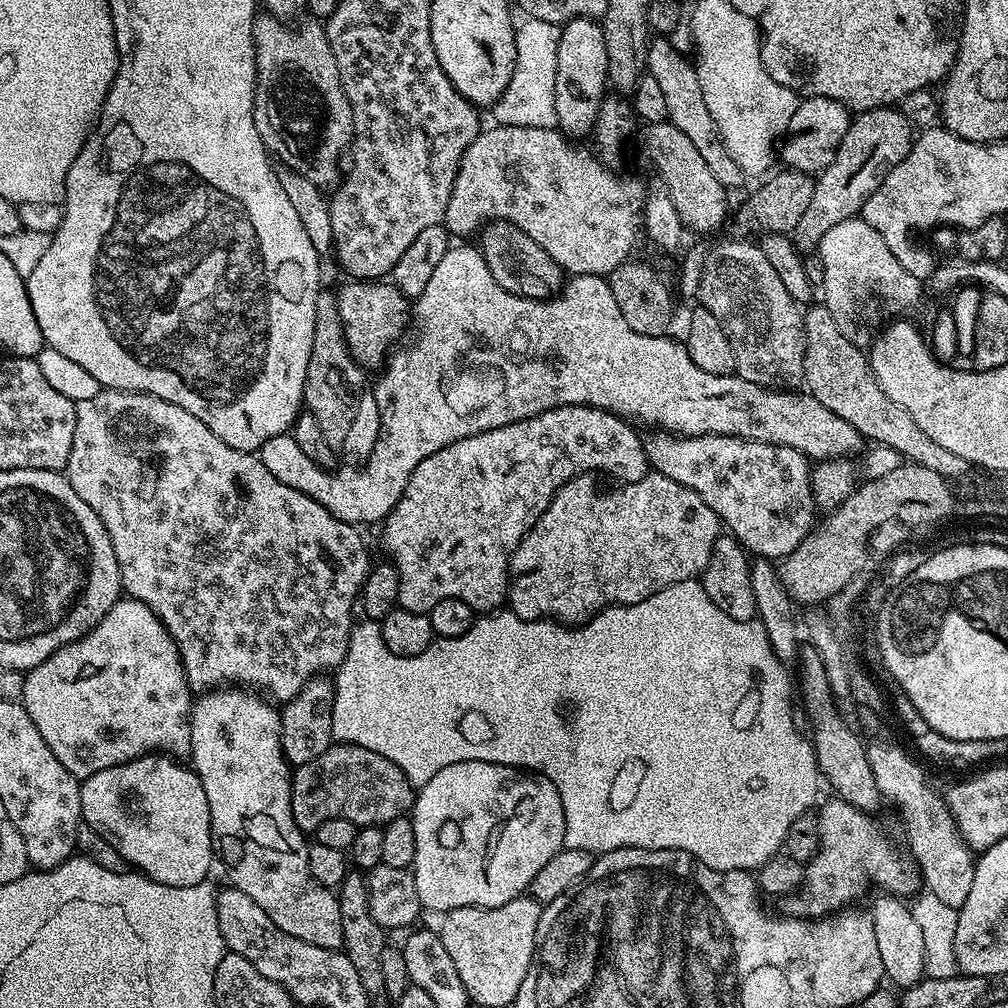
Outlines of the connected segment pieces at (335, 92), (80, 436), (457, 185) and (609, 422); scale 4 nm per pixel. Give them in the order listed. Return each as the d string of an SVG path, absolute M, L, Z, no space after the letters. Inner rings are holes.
M257 15L252 31L256 43L256 105L252 111L254 126L264 147L277 161L281 160L279 163L283 167L310 178L310 182L320 189L328 190L341 179L342 161L352 142L352 107L340 81L336 49L330 46L327 27L316 18L308 18L305 24L299 24L293 26L277 16Z
M101 390L94 394L94 398L76 401L74 442L66 475L70 486L74 486L74 494L78 494L78 498L82 498L82 502L86 502L86 506L90 506L94 514L98 514L102 526L106 526L106 534L110 534L114 558L118 558L121 589L131 599L150 606L152 613L172 635L180 651L180 661L189 688L220 690L225 686L243 686L263 694L269 701L287 702L292 700L294 694L298 694L298 690L302 690L302 686L306 686L306 682L312 677L340 667L340 663L346 658L350 642L354 619L352 607L357 607L360 589L368 576L368 548L353 525L330 514L326 506L320 506L318 502L314 502L314 498L302 494L302 490L294 490L294 486L278 482L278 478L270 474L266 466L262 466L259 455L226 446L226 442L222 442L222 438L218 438L218 434L214 434L214 430L210 430L206 422L190 414L190 410L174 406L174 402L166 402L143 390Z
M496 124L492 128L485 127L470 142L470 146L464 152L464 157L460 163L458 174L454 178L454 190L450 194L450 202L446 206L446 214L443 218L443 225L449 233L456 238L468 238L468 235L479 233L480 229L490 220L497 218L509 222L515 222L517 225L532 224L530 235L554 262L558 262L565 273L572 276L603 276L608 277L611 272L618 270L633 255L632 247L636 244L636 239L641 239L642 229L644 227L644 193L646 191L645 181L635 180L632 176L619 176L616 170L613 170L605 161L598 158L597 153L591 147L583 148L583 143L569 138L565 133L556 128L535 128L534 126L506 126L505 124Z
M563 404L557 408L546 410L537 416L531 416L525 420L519 420L513 424L507 424L501 428L495 428L482 434L474 434L430 454L430 458L422 458L410 474L410 482L406 482L406 490L402 490L402 498L396 500L394 510L389 516L383 517L382 529L384 528L384 548L389 552L391 563L398 570L398 604L399 607L411 612L422 612L427 614L442 598L458 598L466 602L472 611L477 614L487 614L497 611L508 598L508 564L512 561L514 550L522 542L522 538L538 522L538 518L550 506L550 502L556 496L556 491L568 480L581 474L595 473L595 468L600 472L609 472L617 476L617 481L629 484L630 482L642 482L642 478L650 475L648 455L644 449L644 441L641 433L636 433L625 417L616 416L613 412L607 412L601 408L595 408L589 404Z

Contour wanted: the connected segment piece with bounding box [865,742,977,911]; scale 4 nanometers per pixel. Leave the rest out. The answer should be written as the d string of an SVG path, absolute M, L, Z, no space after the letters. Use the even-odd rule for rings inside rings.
M874 742L865 749L881 797L890 800L900 812L913 858L927 890L939 901L959 911L974 886L977 857L961 838L945 797L930 786L921 768L900 748Z

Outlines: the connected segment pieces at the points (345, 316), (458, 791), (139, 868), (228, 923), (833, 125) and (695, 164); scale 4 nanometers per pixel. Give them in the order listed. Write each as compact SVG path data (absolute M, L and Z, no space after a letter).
M358 280L348 282L344 289L339 289L336 292L336 301L344 327L344 337L356 363L372 370L376 363L379 365L387 361L394 345L403 337L404 329L408 327L409 297L391 282Z
M454 762L454 766L446 766L430 778L423 788L416 792L416 802L410 809L410 819L414 828L414 839L417 847L411 871L416 878L418 886L418 898L425 909L433 908L439 914L453 912L455 908L493 908L510 902L515 896L523 896L528 892L530 882L534 882L534 874L554 858L560 849L564 847L564 811L562 810L562 798L554 785L539 775L529 774L527 771L511 768L509 764L495 764L494 762Z
M149 754L89 776L80 786L80 814L83 823L87 827L89 824L128 863L125 865L151 880L166 886L193 888L209 879L212 852L214 856L210 806L202 782L187 763L168 754Z
M221 887L216 898L216 909L225 949L246 958L246 962L250 962L250 966L254 966L254 970L258 970L262 978L270 978L270 982L275 984L280 984L280 948L308 948L310 944L274 926L270 914L266 914L266 910L262 910L262 906L254 902L254 898L242 894L242 890L237 888Z
M806 96L797 103L794 118L790 118L790 126L782 133L778 144L778 160L785 169L793 172L819 174L830 162L834 162L834 154L838 154L838 146L842 138L846 138L846 130L850 123L849 109L843 108L834 98Z
M661 118L657 124L648 124L639 129L638 136L644 139L644 148L656 167L655 175L670 190L670 202L674 202L674 210L678 210L678 218L682 218L685 229L696 232L712 232L729 215L728 200L724 197L726 188L706 166L698 148L686 138L686 134Z

